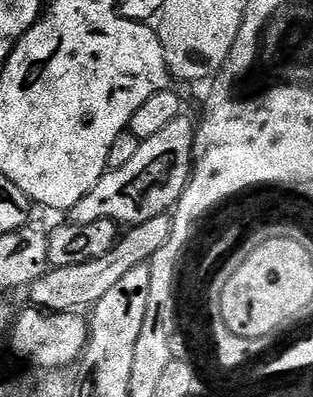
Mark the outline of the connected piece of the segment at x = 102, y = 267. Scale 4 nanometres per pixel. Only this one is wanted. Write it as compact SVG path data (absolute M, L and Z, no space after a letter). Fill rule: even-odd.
M159 214L138 223L137 226L125 229L115 244L102 256L78 264L45 270L41 278L32 282L31 305L49 312L58 310L80 312L83 311L83 306L85 308L95 306L98 300L102 300L102 296L106 296L106 292L110 292L110 288L114 288L114 284L118 284L118 280L122 280L122 276L126 276L126 272L130 272L130 268L138 268L151 262L154 252L158 252L158 248L162 248L162 244L170 240L171 231L171 217L168 214Z

